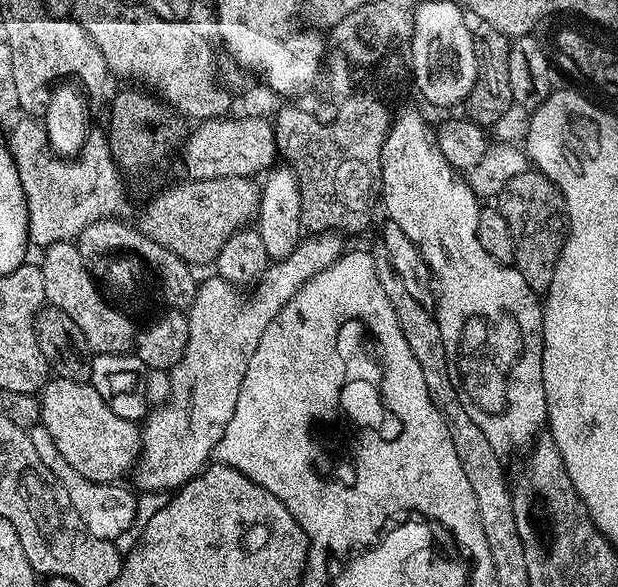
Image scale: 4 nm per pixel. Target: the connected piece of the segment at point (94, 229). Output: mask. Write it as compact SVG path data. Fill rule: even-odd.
M105 217L97 220L96 223L90 223L86 225L86 229L82 229L78 237L78 246L80 252L86 257L94 257L110 249L133 251L135 255L143 257L145 264L154 272L155 278L156 275L160 278L160 283L164 286L164 299L168 302L169 308L187 309L191 307L198 286L198 278L196 279L195 273L192 272L195 270L185 259L178 257L178 253L158 245L158 241L150 241L150 237L146 237L146 233L139 231L131 222L123 223L120 217Z

